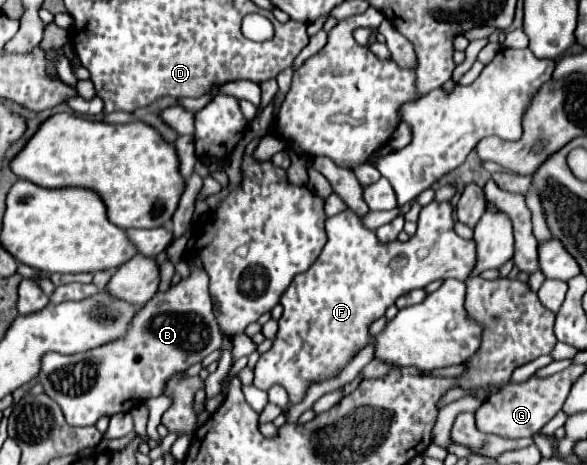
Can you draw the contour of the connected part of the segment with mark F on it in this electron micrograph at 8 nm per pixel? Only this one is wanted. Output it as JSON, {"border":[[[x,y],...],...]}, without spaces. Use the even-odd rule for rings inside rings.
{"border":[[[431,201],[427,207],[421,209],[419,215],[419,229],[415,237],[409,241],[391,241],[391,243],[379,243],[375,239],[375,233],[365,229],[359,221],[359,217],[347,209],[335,217],[329,217],[325,223],[327,229],[327,243],[317,257],[317,261],[305,271],[299,273],[289,289],[281,297],[283,315],[279,319],[279,331],[273,341],[273,347],[263,353],[255,365],[255,379],[253,385],[261,391],[269,391],[271,385],[279,383],[287,389],[289,401],[299,403],[305,397],[305,391],[311,383],[323,381],[325,377],[333,377],[353,355],[369,343],[369,325],[383,317],[387,307],[395,303],[399,295],[409,293],[411,289],[421,289],[437,279],[449,279],[455,277],[459,281],[465,281],[471,271],[477,265],[477,249],[475,241],[461,239],[453,231],[453,207],[443,201]]]}

